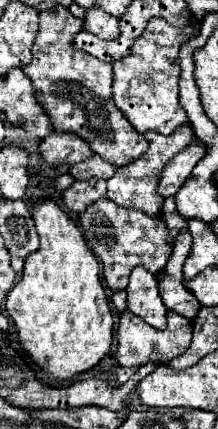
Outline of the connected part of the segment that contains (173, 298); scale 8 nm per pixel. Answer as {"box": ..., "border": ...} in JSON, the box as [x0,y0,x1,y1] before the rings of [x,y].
{"box":[159,233,201,319],"border":[[[185,233],[181,235],[181,239],[177,239],[173,247],[169,263],[165,267],[167,275],[165,279],[159,281],[159,291],[167,309],[173,309],[183,317],[193,319],[201,309],[201,303],[197,303],[197,299],[189,291],[185,291],[185,285],[181,279],[181,267],[183,267],[185,255],[189,253],[189,247],[191,247],[191,241],[187,241],[187,233]]]}

